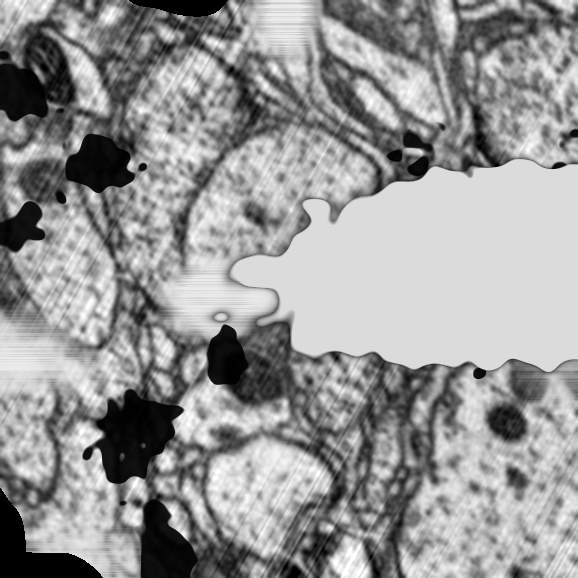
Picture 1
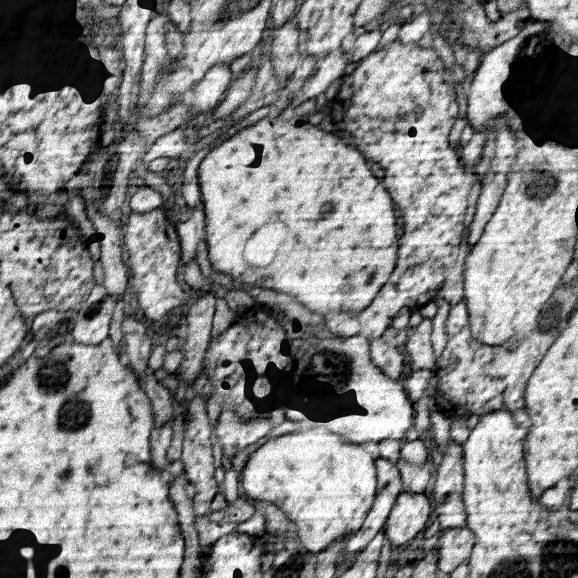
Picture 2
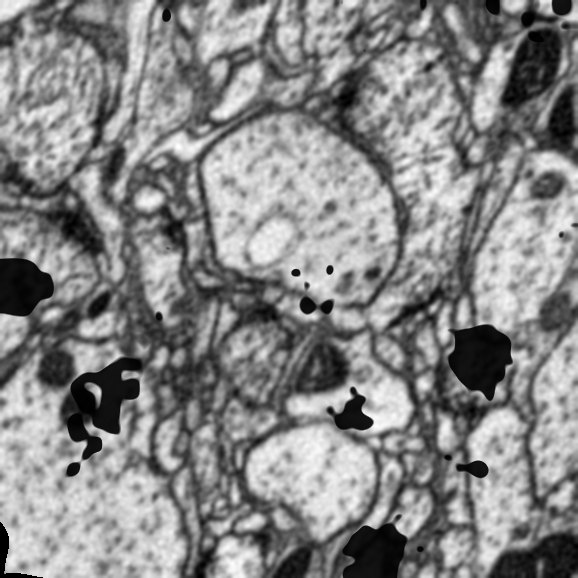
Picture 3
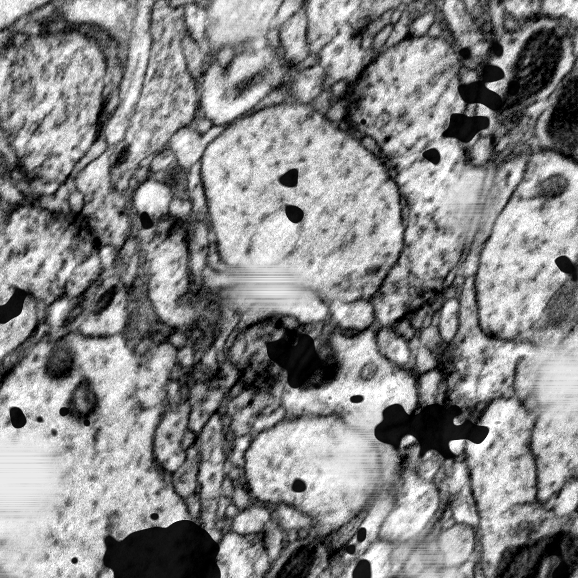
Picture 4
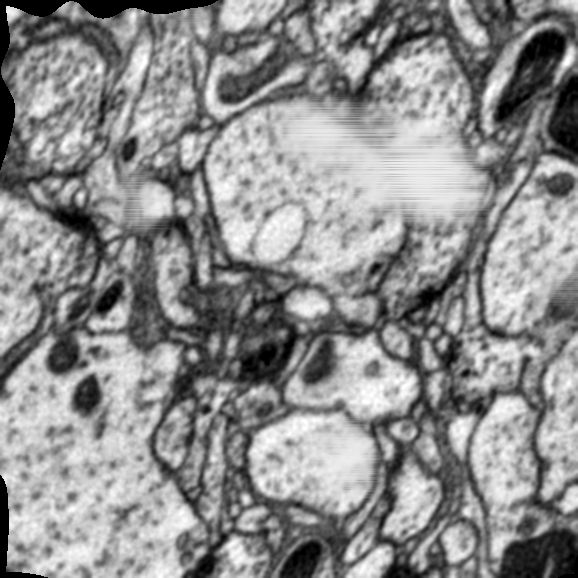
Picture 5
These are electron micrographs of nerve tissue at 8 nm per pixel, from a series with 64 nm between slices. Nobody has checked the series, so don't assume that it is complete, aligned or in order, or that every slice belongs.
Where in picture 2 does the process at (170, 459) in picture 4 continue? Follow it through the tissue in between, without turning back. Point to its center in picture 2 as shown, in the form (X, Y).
(158, 443)

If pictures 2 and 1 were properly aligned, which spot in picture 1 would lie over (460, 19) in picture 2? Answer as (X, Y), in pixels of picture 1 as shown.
(117, 19)

